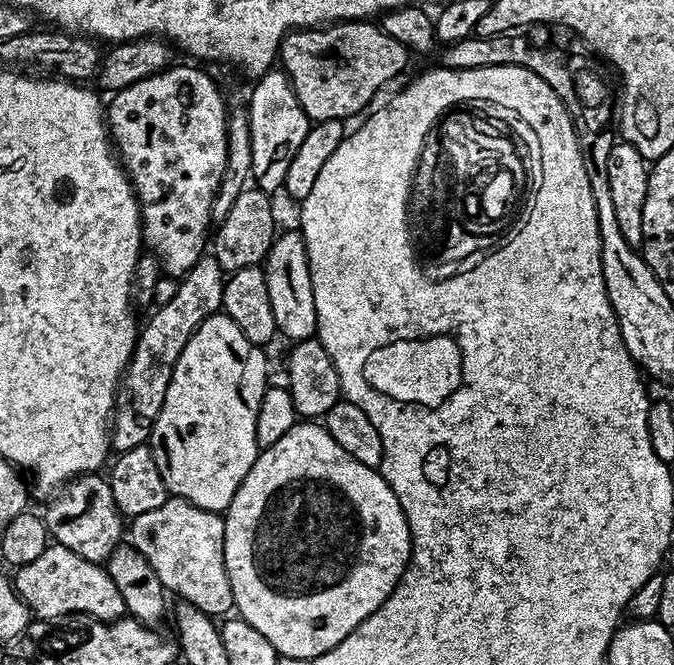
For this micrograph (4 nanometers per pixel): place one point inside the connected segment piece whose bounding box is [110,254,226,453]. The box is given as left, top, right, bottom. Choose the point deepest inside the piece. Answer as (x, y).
(143, 386)

